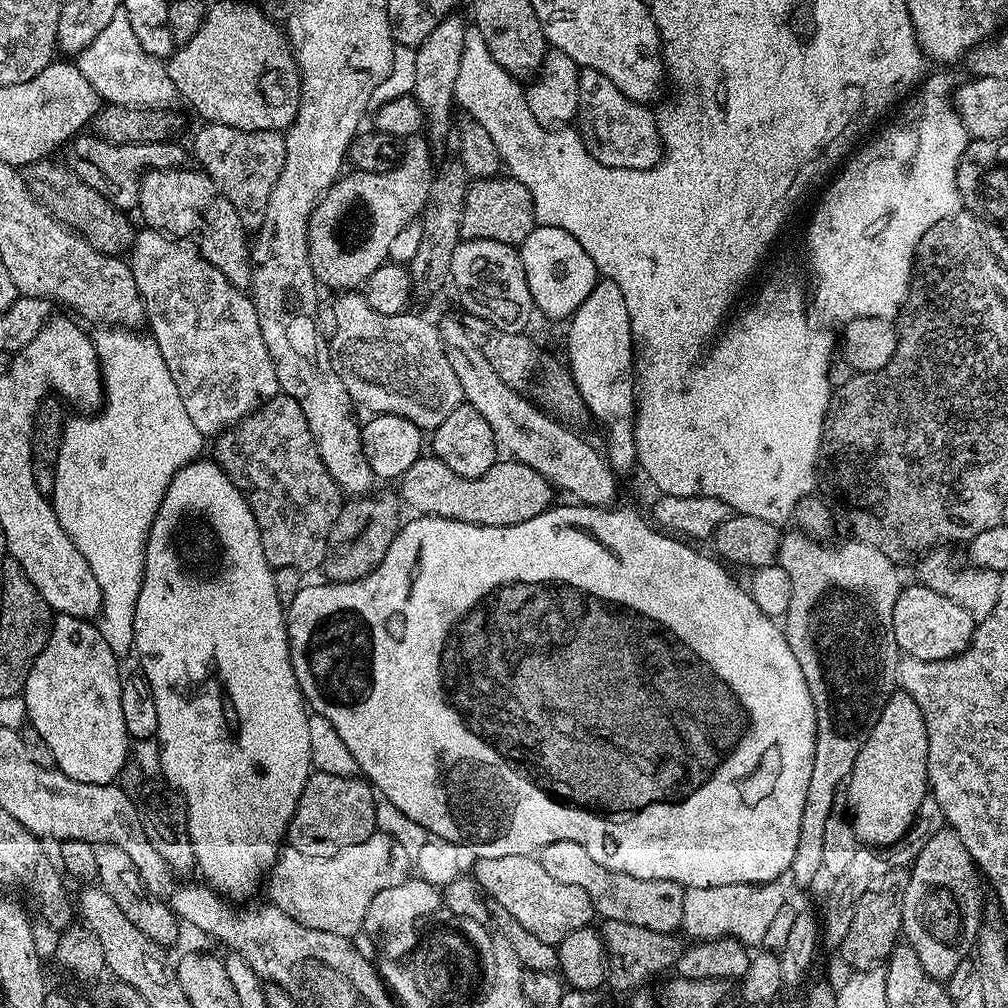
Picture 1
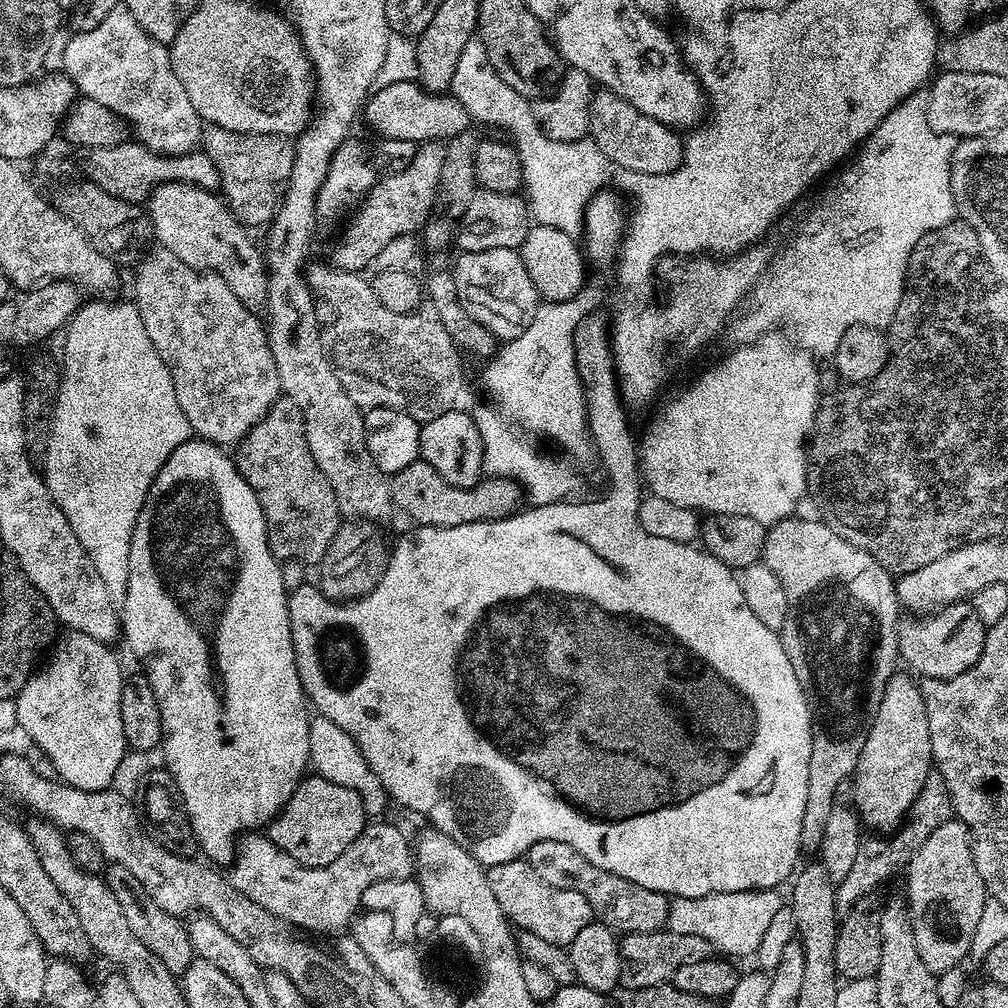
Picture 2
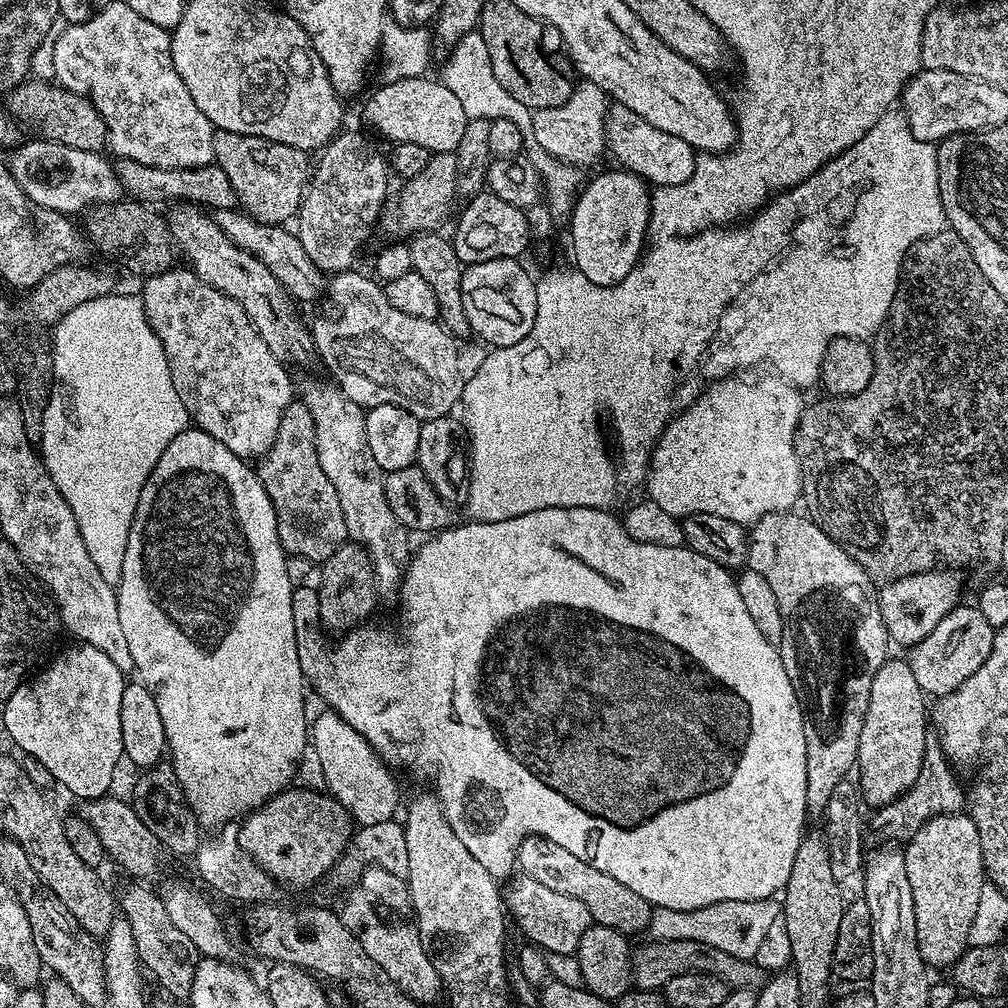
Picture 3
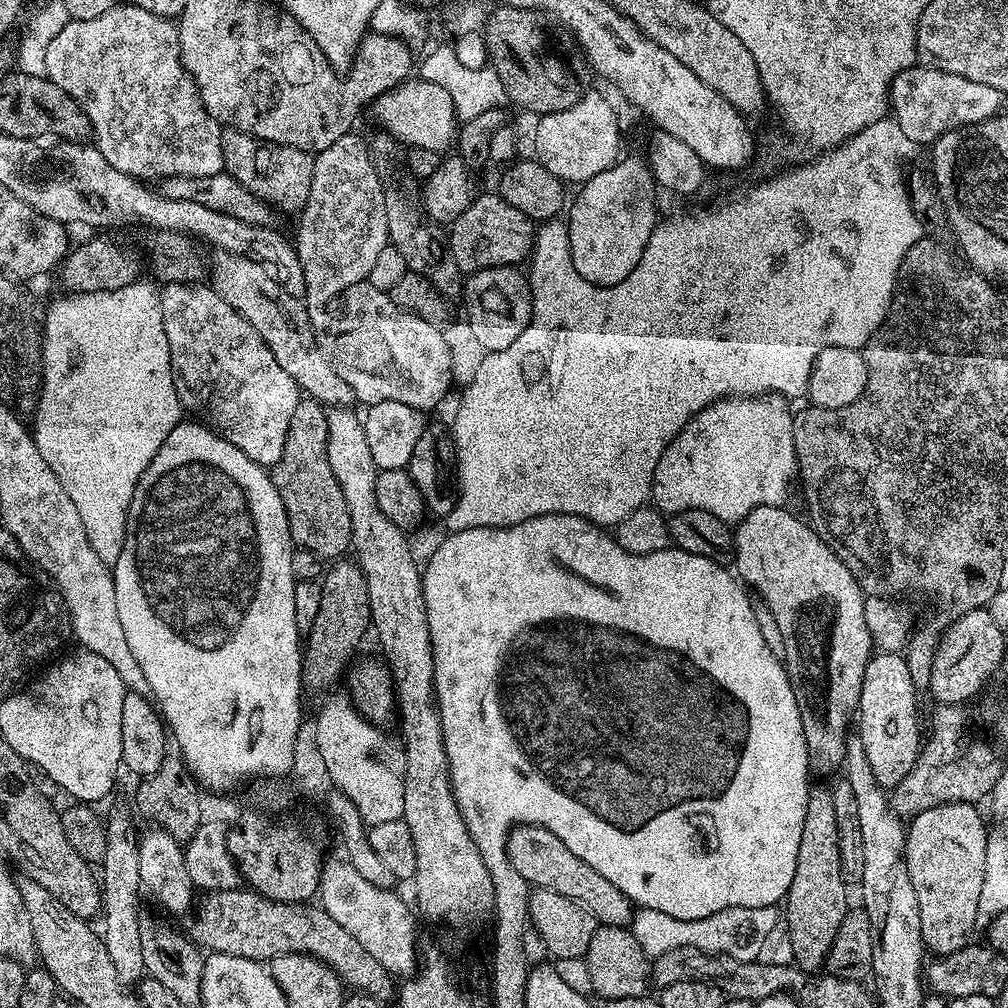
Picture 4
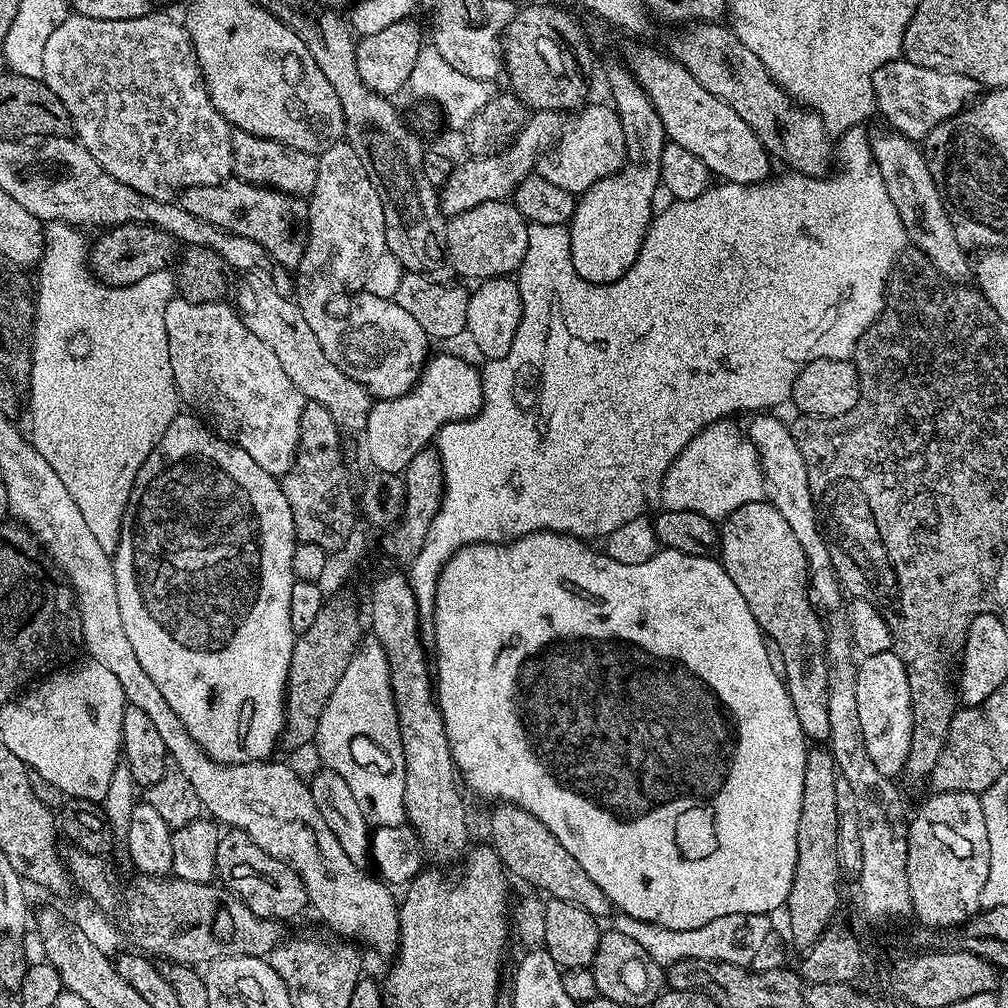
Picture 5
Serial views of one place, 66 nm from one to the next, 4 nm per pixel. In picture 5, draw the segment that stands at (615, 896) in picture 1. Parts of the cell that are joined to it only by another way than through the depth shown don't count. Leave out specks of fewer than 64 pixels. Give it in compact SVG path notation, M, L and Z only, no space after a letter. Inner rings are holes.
M503 802L497 803L493 808L496 809L488 820L488 832L492 835L490 843L492 849L499 854L505 869L515 879L517 876L518 879L541 888L545 893L540 892L545 897L582 906L582 910L586 910L594 917L613 915L612 903L608 901L606 894L602 894L594 878L590 878L590 874L586 874L586 870L578 866L574 854L570 854L570 850L566 850L566 846L562 846L562 842L558 842L558 838L550 834L548 827L538 822L534 814L530 814L530 810L522 810L517 804Z

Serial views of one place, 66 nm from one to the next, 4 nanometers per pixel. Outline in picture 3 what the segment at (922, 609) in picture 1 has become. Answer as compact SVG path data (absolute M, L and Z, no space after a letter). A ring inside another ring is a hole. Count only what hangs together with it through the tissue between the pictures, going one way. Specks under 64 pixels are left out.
M979 606L964 607L950 610L950 614L946 614L942 622L938 622L938 626L934 626L934 630L930 630L930 634L907 653L906 659L914 670L914 678L918 678L918 686L929 697L939 698L958 690L958 686L962 686L982 662L986 662L992 649L994 630L990 622L986 622L982 610Z

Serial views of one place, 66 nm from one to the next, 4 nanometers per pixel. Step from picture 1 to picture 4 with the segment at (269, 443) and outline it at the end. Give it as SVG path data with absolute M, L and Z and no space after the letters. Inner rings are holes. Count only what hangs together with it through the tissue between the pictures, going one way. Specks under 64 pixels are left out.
M311 398L301 399L294 410L294 418L290 418L282 458L271 465L270 475L286 510L288 533L293 545L316 553L321 561L332 562L351 549L352 531L350 510L346 510L342 486L338 486L338 478L334 478L334 470L330 470L330 458L326 458L327 437L325 405Z

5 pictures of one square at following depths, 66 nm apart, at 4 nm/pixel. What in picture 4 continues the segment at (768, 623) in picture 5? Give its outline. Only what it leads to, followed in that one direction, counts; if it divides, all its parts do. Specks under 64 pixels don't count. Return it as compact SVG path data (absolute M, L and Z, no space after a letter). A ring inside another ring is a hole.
M771 504L770 506L758 506L754 510L750 510L750 514L746 514L739 520L734 528L734 561L736 560L736 568L734 572L737 577L753 593L760 592L763 607L768 608L770 614L774 616L775 622L778 624L779 633L782 634L782 645L786 648L786 656L782 661L784 668L788 671L788 681L794 690L794 698L798 702L798 714L802 718L802 730L806 738L806 746L808 747L808 767L813 773L816 772L832 772L841 767L844 763L844 751L846 750L846 738L850 735L848 723L853 723L854 717L857 715L860 706L860 691L862 690L862 682L866 674L866 666L872 661L874 655L874 645L872 643L872 635L866 626L866 610L864 602L866 593L860 587L860 581L856 573L852 572L842 563L836 556L836 552L828 544L827 540L820 535L815 527L807 528L798 517L792 512L787 512L787 507Z

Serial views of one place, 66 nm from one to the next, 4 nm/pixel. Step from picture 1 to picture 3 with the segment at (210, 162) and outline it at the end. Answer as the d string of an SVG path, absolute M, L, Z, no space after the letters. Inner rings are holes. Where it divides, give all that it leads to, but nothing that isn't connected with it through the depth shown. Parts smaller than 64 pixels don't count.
M217 131L214 138L214 163L226 170L226 178L230 178L230 186L234 186L237 205L258 223L287 225L297 215L304 200L305 191L310 181L309 153L298 150L294 146L286 146L278 142L270 142L261 136L247 136L241 132Z

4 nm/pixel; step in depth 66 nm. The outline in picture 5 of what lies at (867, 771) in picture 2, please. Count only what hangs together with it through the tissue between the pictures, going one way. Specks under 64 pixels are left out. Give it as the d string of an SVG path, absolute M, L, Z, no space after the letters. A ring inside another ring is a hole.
M895 650L879 652L863 657L856 669L858 686L858 718L862 722L862 738L878 771L893 778L899 777L910 754L912 737L912 707L910 706L910 682L906 678L906 666Z

